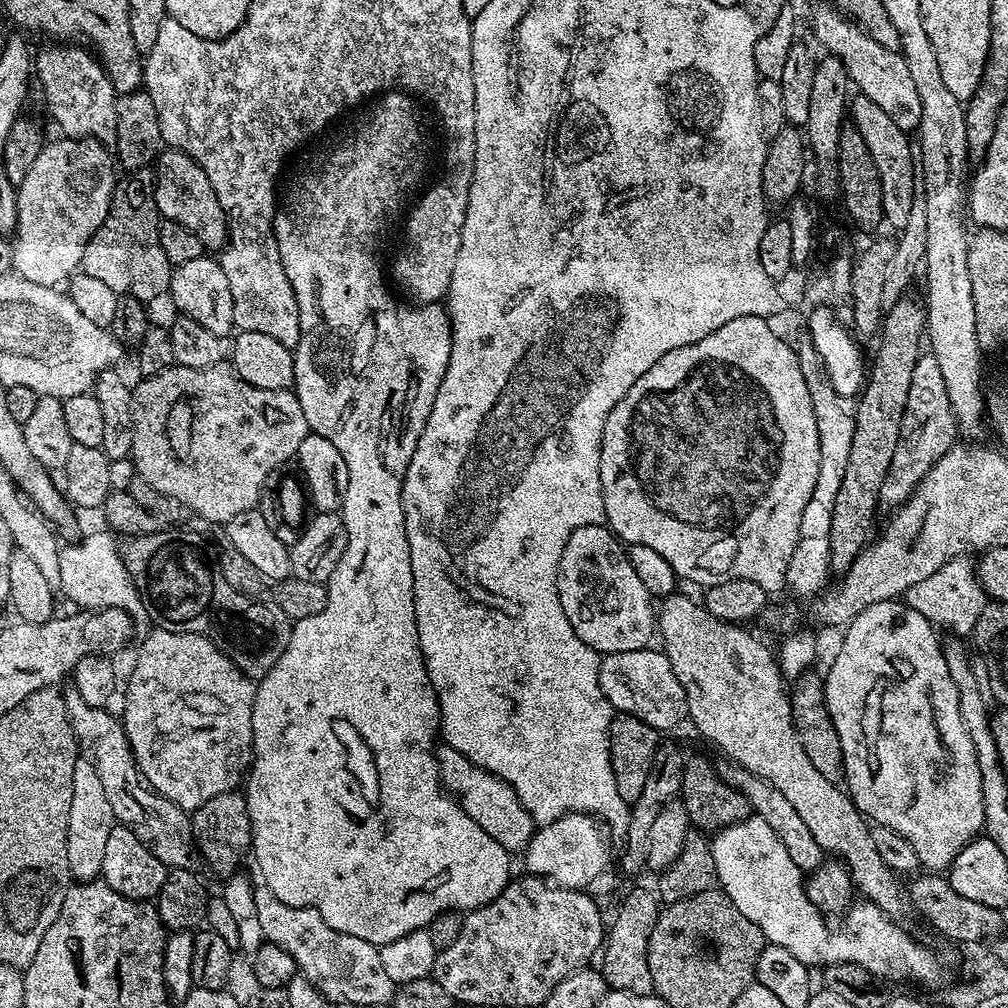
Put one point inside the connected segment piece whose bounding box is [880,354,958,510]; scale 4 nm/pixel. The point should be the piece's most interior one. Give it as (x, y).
(929, 428)

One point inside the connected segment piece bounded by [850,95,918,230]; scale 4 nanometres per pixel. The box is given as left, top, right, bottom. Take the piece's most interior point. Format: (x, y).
(893, 154)

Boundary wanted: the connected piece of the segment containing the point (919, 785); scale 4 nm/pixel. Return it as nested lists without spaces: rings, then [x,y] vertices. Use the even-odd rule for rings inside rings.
[[[899,599],[886,602],[874,602],[874,606],[866,606],[843,629],[844,641],[828,668],[828,676],[823,677],[826,706],[830,710],[830,718],[834,722],[834,730],[838,730],[838,738],[842,742],[844,755],[844,774],[846,788],[850,793],[854,806],[860,815],[872,824],[881,824],[894,834],[902,834],[910,846],[914,846],[914,854],[918,854],[921,865],[928,870],[947,870],[958,853],[974,839],[981,835],[984,827],[984,811],[982,810],[982,774],[978,774],[978,758],[974,758],[974,742],[970,742],[970,734],[966,734],[966,726],[962,726],[962,714],[958,714],[958,690],[954,690],[954,682],[950,679],[950,670],[946,670],[946,658],[941,637],[936,637],[937,629],[918,611]]]

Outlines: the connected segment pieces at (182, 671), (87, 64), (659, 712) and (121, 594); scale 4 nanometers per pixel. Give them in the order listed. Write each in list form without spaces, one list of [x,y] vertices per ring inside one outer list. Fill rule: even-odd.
[[[153,627],[151,631],[152,633],[141,642],[140,653],[136,656],[136,665],[133,666],[132,673],[128,676],[128,689],[124,692],[122,723],[144,783],[160,796],[177,804],[179,808],[194,810],[198,806],[210,802],[210,798],[214,798],[218,794],[226,794],[239,789],[245,779],[252,762],[252,711],[256,697],[256,684],[253,677],[242,674],[242,670],[238,670],[238,666],[234,666],[231,658],[221,648],[216,647],[213,640],[199,636],[197,632],[171,632],[158,627]]]
[[[76,42],[56,43],[60,44],[37,51],[34,56],[34,76],[40,79],[53,122],[64,131],[61,133],[65,137],[74,140],[115,141],[118,97],[104,67],[87,47],[72,44]]]
[[[649,646],[642,650],[626,650],[625,652],[607,653],[600,661],[600,685],[602,694],[612,703],[617,713],[632,715],[641,719],[655,728],[657,733],[664,734],[671,728],[676,728],[680,723],[685,723],[688,715],[688,703],[686,702],[686,690],[682,690],[682,682],[674,675],[674,666],[670,666],[667,656],[663,651]]]
[[[109,531],[92,532],[78,544],[61,547],[59,554],[59,591],[82,610],[118,608],[129,612],[133,621],[145,621],[147,616],[140,604],[137,588],[129,576],[123,555]]]

